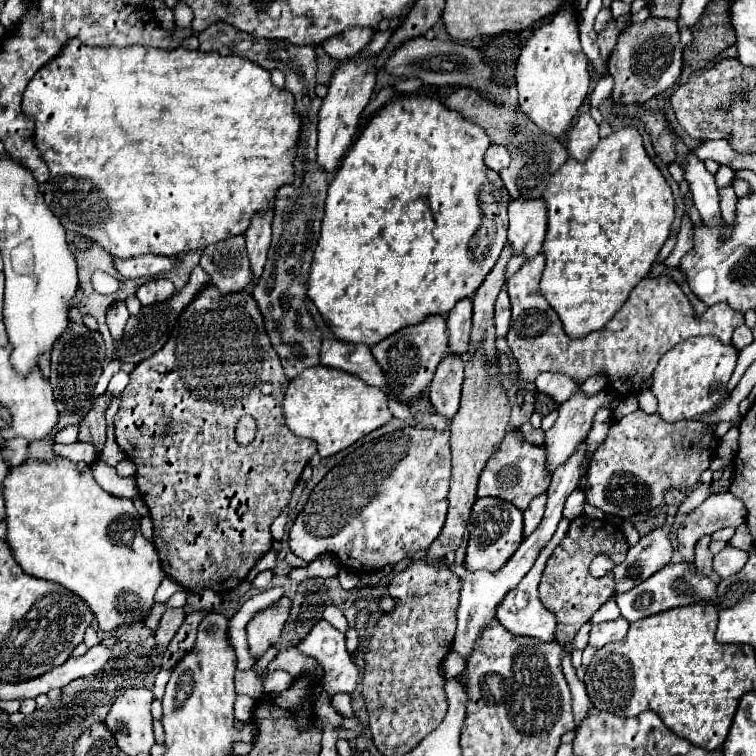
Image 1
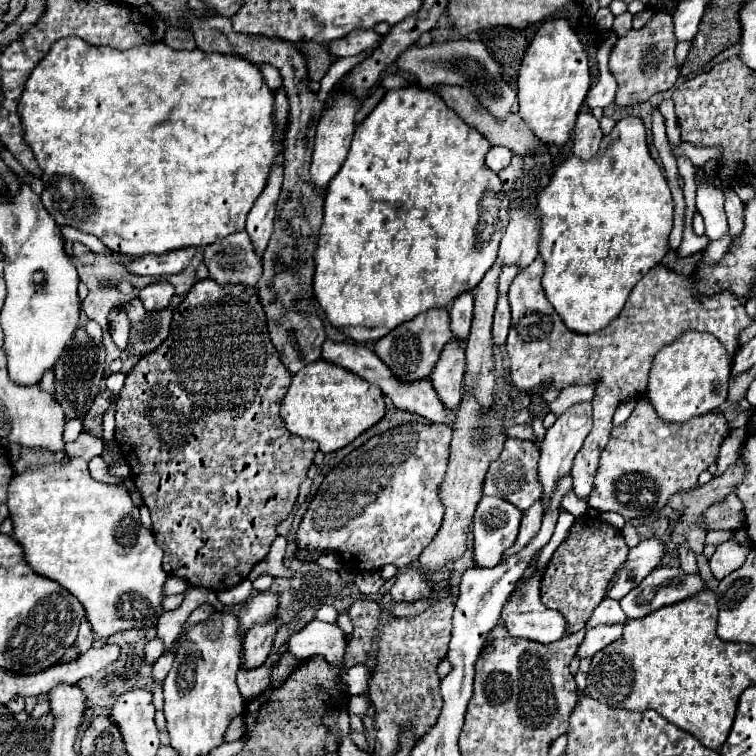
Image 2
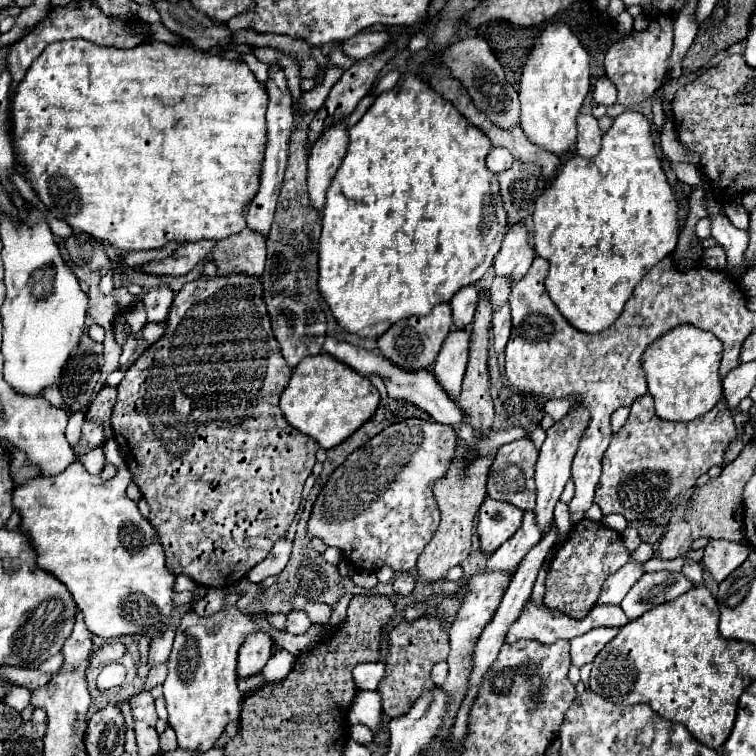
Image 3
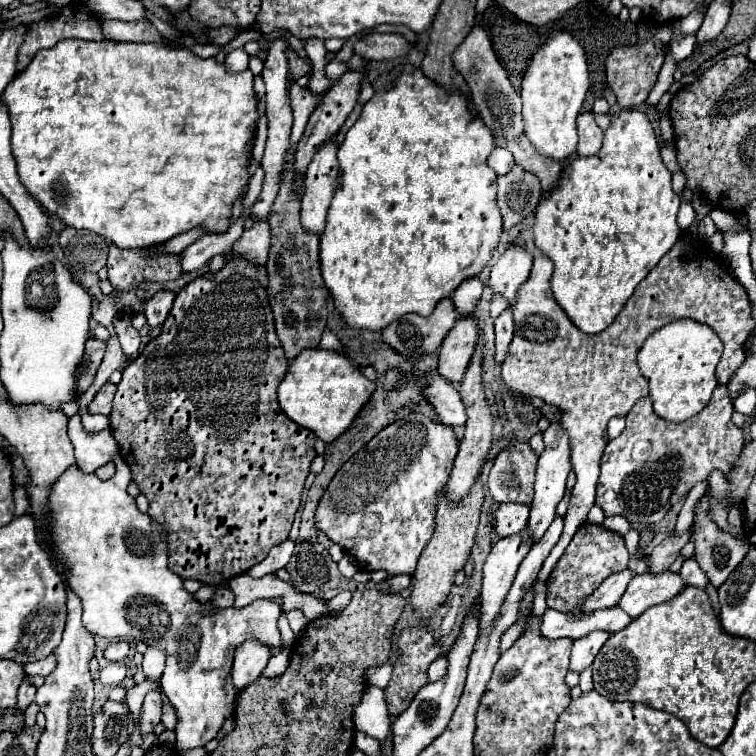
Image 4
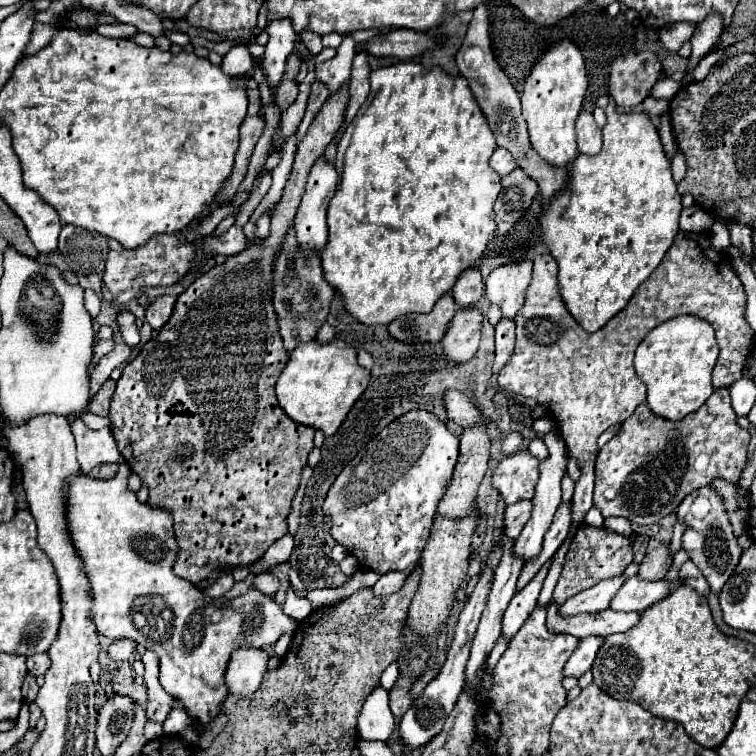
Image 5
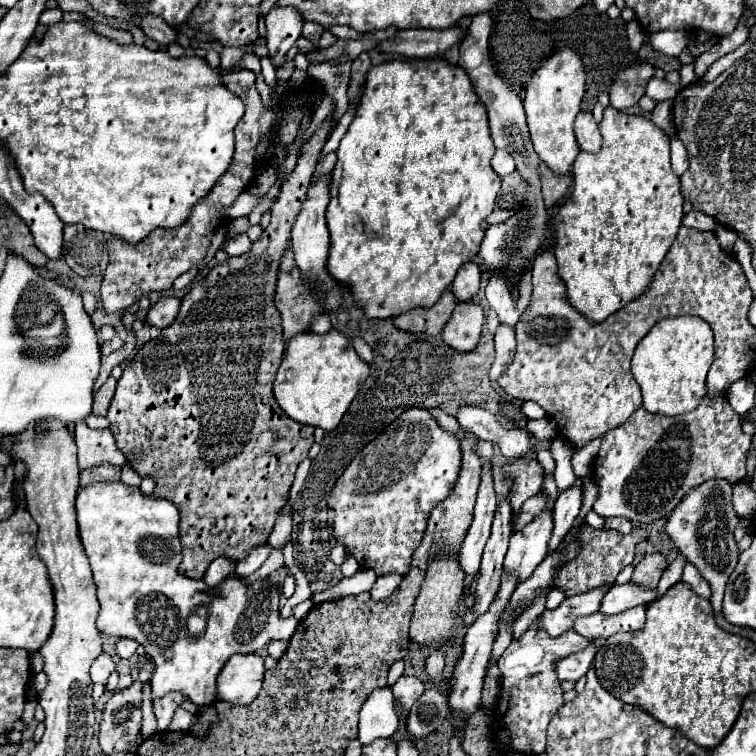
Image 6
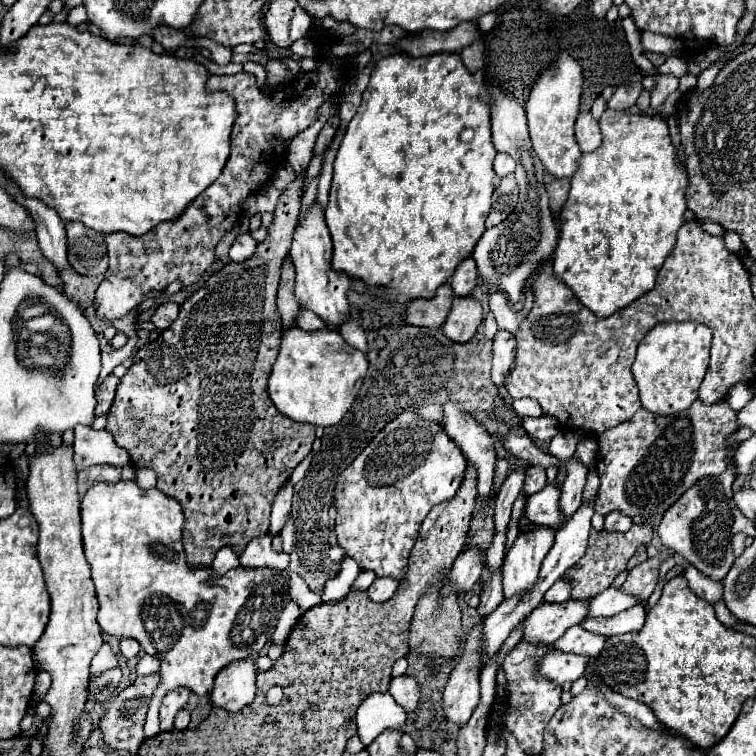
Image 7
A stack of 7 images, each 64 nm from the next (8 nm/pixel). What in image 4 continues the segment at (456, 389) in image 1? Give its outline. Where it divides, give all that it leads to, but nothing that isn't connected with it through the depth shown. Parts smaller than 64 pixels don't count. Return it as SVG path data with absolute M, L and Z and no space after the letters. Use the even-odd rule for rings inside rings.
M462 316L440 346L436 370L454 386L462 382L464 370L468 368L468 362L476 348L476 336L478 336L476 320L472 316Z

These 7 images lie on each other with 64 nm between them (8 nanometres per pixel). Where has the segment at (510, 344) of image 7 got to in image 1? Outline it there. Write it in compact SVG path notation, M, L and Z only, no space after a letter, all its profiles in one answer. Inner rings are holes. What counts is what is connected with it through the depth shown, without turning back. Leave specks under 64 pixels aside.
M502 288L498 298L496 298L496 316L494 316L494 322L496 322L496 336L498 338L506 336L508 326L510 326L510 300L508 300L506 288Z

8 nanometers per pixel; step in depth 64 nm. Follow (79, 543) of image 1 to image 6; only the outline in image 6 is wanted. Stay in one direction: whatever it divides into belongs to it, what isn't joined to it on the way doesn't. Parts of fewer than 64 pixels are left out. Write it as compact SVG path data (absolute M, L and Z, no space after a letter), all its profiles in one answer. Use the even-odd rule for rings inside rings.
M96 482L78 490L76 522L80 542L90 560L94 584L98 590L98 630L116 638L134 638L138 644L146 648L146 652L152 656L156 664L150 682L152 698L168 692L182 692L186 700L190 700L196 706L212 706L218 700L216 678L224 668L226 660L236 652L254 652L258 648L264 648L268 642L278 640L276 636L280 634L280 626L276 626L274 632L274 604L278 604L280 600L280 590L274 584L266 582L266 578L254 582L252 586L246 586L240 578L230 576L220 584L220 588L196 592L196 584L204 582L190 580L178 574L182 554L178 538L180 514L172 502L142 496L138 488L128 486L124 482ZM196 610L200 610L206 618L206 626L200 632L200 636L198 632L188 630L188 618L196 614Z

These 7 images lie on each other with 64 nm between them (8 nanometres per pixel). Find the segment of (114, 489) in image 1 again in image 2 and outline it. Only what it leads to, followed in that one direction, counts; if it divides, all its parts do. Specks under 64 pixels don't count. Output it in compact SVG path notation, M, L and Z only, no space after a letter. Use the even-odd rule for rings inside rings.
M100 456L92 458L92 460L88 462L88 466L90 466L90 474L92 474L92 478L94 478L94 480L98 480L98 482L106 482L106 484L112 484L112 486L122 484L128 492L132 492L132 490L136 488L134 484L124 484L124 480L122 480L122 478L116 478L116 476L108 474L108 464L106 464Z

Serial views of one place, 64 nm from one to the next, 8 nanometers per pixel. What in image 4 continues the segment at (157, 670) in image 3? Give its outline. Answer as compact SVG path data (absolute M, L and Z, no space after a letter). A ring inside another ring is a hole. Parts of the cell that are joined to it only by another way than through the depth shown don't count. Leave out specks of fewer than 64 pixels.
M146 678L142 684L138 684L138 686L134 686L134 688L130 688L130 690L126 692L126 700L128 700L128 706L130 706L132 714L134 714L134 720L138 720L138 716L140 716L140 706L142 706L144 694L146 694L148 690L152 690L154 686L158 686L158 680L148 680L148 678Z

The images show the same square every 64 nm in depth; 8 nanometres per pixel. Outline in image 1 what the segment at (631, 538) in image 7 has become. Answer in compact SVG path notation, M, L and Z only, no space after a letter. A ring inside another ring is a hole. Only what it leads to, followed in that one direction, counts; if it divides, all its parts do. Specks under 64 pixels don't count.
M588 516L574 518L564 540L556 546L554 554L548 558L546 568L542 572L542 580L538 586L540 600L546 610L556 616L556 640L572 642L576 632L584 622L592 618L592 614L614 596L614 574L608 572L604 578L594 578L588 572L588 566L596 554L606 554L614 560L614 564L624 562L628 552L628 542L618 524L608 520L590 520Z

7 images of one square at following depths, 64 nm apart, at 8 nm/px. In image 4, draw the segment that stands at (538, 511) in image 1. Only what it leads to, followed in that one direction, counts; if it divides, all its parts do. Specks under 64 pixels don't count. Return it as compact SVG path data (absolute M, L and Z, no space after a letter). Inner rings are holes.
M524 528L520 534L500 538L494 546L490 556L484 562L484 582L482 582L482 620L480 626L488 626L496 614L500 612L500 606L514 582L516 570L524 556L530 552L528 546L528 528Z

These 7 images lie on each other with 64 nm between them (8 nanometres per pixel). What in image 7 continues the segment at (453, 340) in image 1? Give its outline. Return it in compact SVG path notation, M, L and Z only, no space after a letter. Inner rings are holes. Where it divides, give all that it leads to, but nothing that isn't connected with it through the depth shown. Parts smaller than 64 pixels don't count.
M466 258L464 262L460 262L454 276L450 278L450 286L454 290L454 296L470 296L472 290L476 288L476 284L478 284L476 262L472 258Z

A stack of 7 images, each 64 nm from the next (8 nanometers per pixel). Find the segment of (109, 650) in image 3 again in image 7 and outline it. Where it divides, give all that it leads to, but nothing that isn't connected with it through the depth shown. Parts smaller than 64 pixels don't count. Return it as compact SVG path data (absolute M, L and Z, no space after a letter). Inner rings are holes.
M122 638L120 640L120 654L124 658L136 658L140 652L140 644L134 638Z

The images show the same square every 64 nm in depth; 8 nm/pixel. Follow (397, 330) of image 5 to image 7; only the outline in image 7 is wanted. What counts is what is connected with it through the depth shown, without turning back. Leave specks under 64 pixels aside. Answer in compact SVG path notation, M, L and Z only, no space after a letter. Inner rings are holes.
M448 284L440 286L432 300L412 300L404 312L404 322L412 326L440 328L446 322L446 316L452 306L452 288Z

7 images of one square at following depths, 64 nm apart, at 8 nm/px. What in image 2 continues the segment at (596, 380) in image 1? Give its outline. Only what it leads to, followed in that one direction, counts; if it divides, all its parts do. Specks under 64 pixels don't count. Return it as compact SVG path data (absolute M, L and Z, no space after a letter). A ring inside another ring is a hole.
M568 386L564 390L560 390L558 398L550 404L550 412L554 412L556 416L560 416L566 408L572 406L572 402L582 402L582 400L592 400L596 386Z

